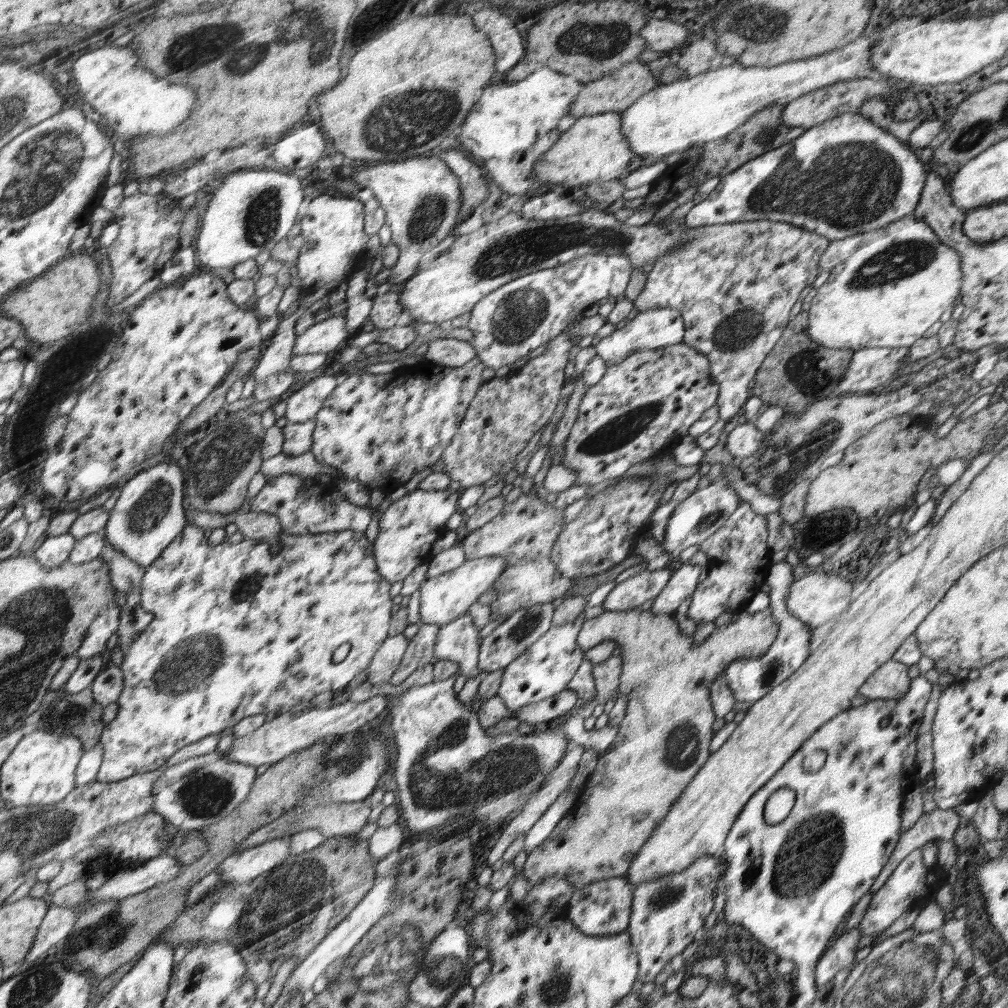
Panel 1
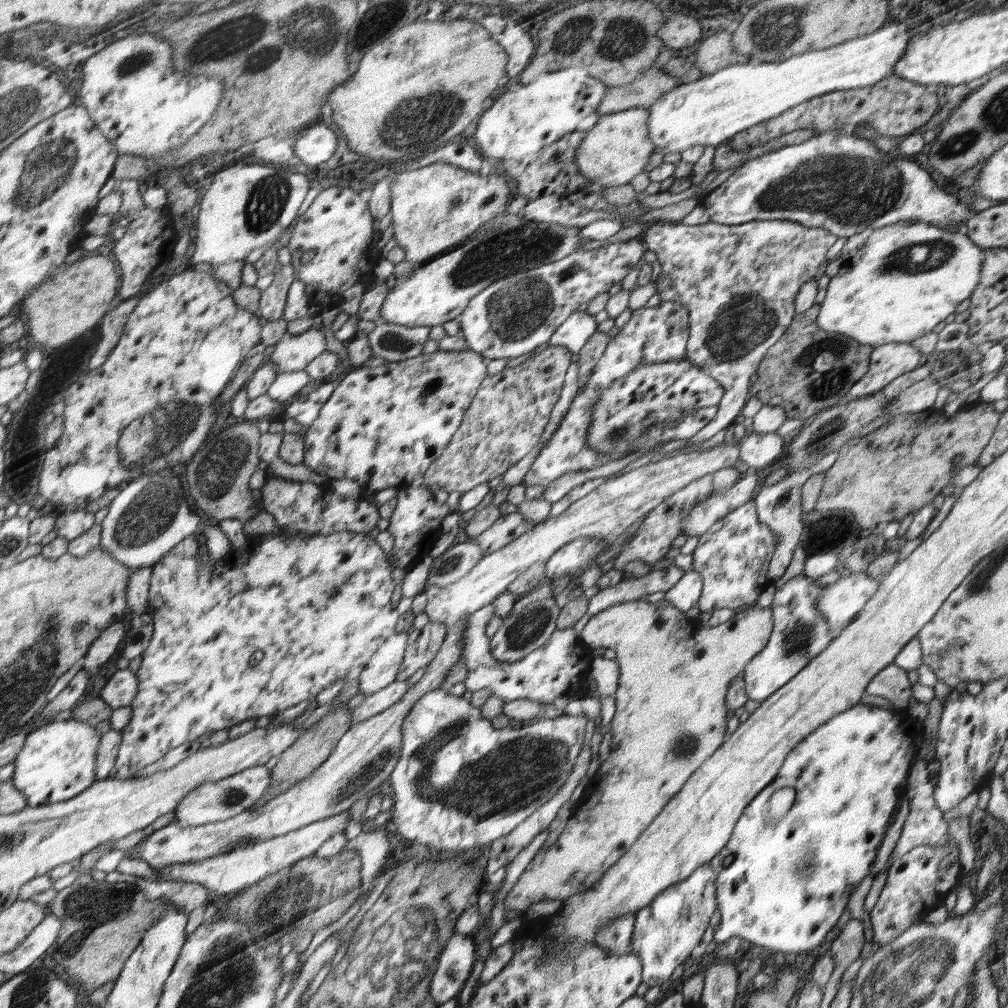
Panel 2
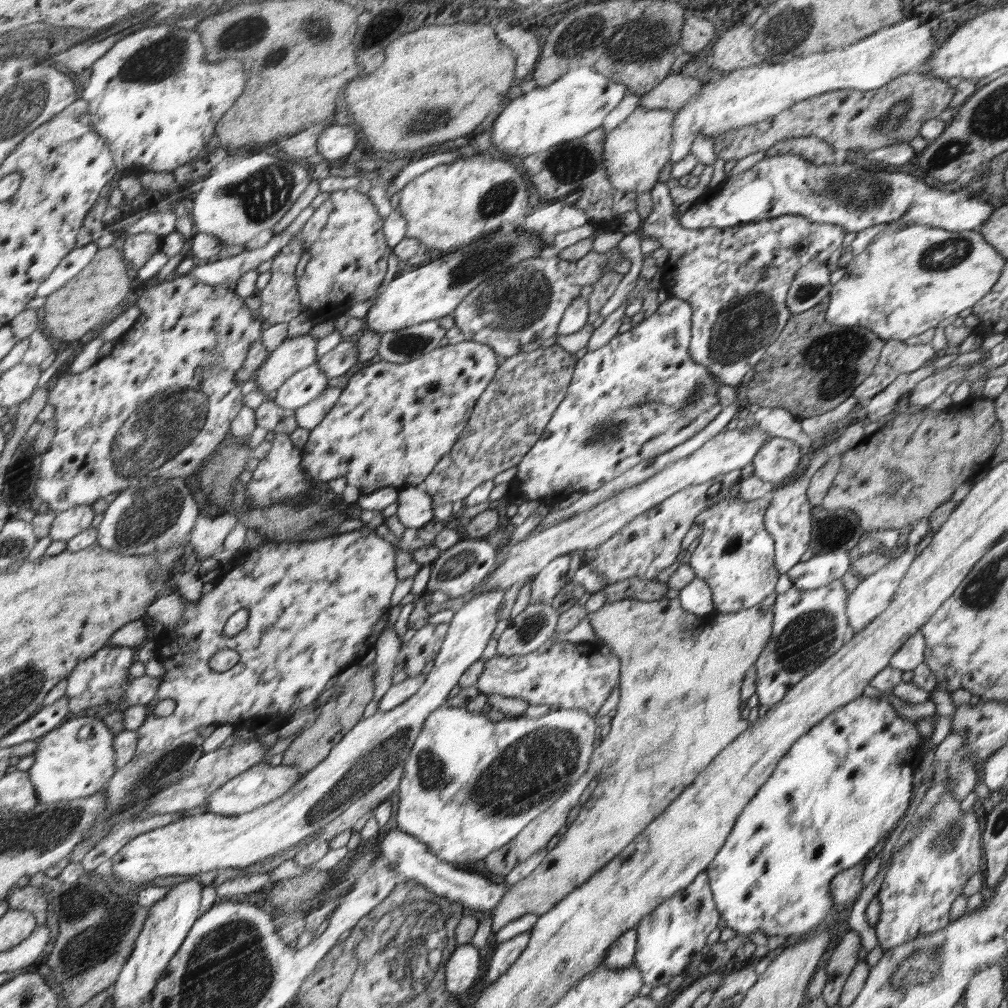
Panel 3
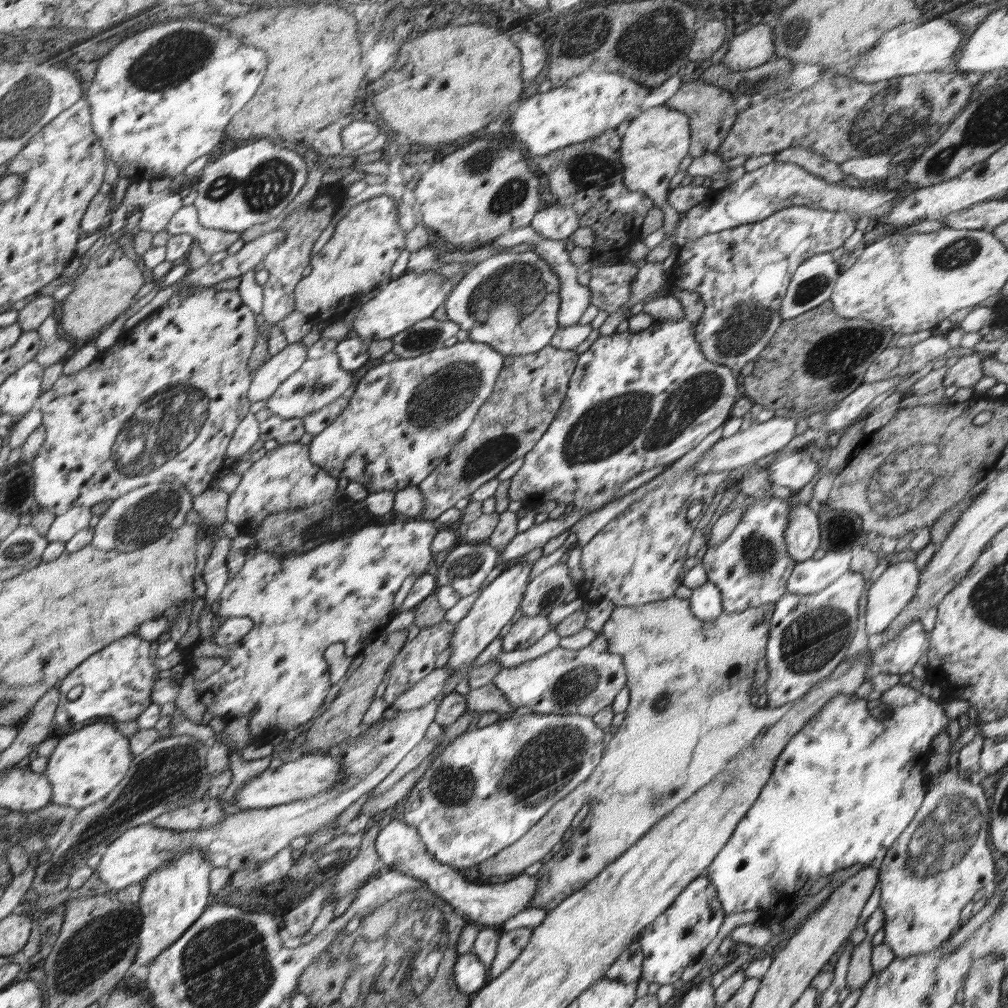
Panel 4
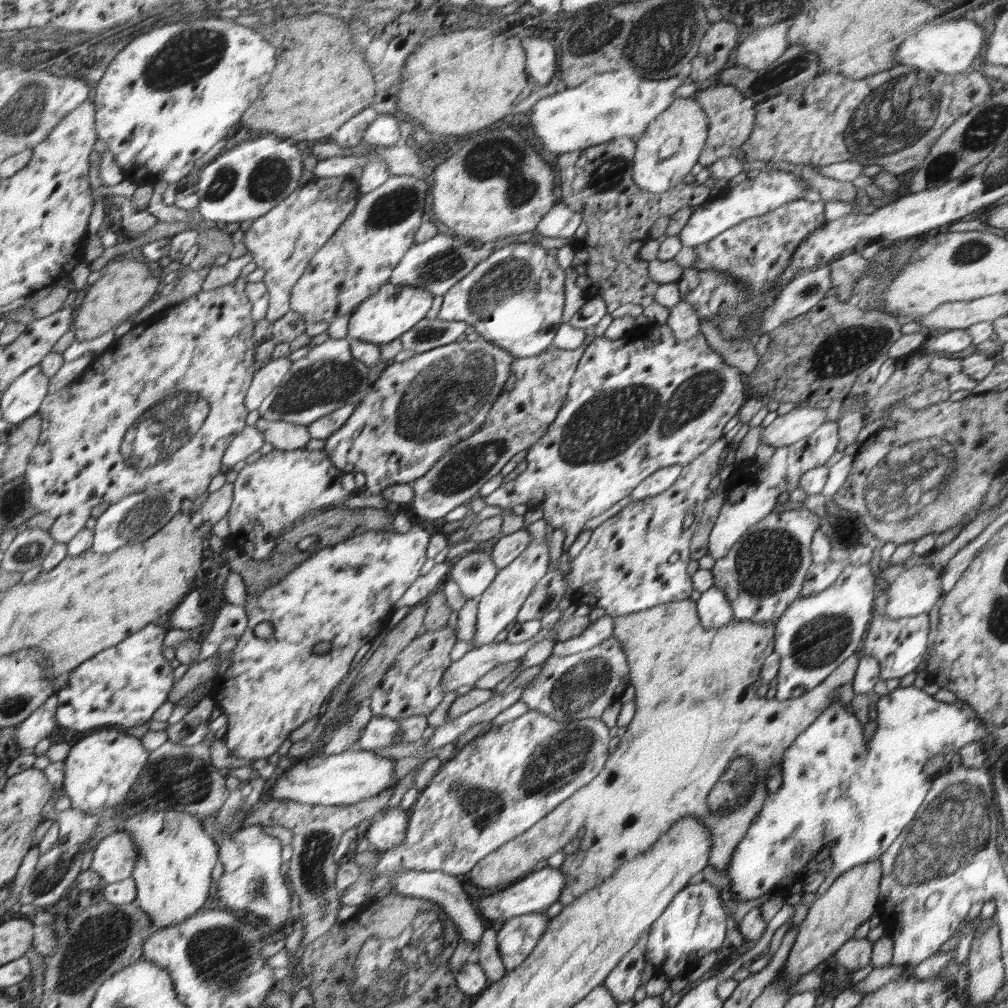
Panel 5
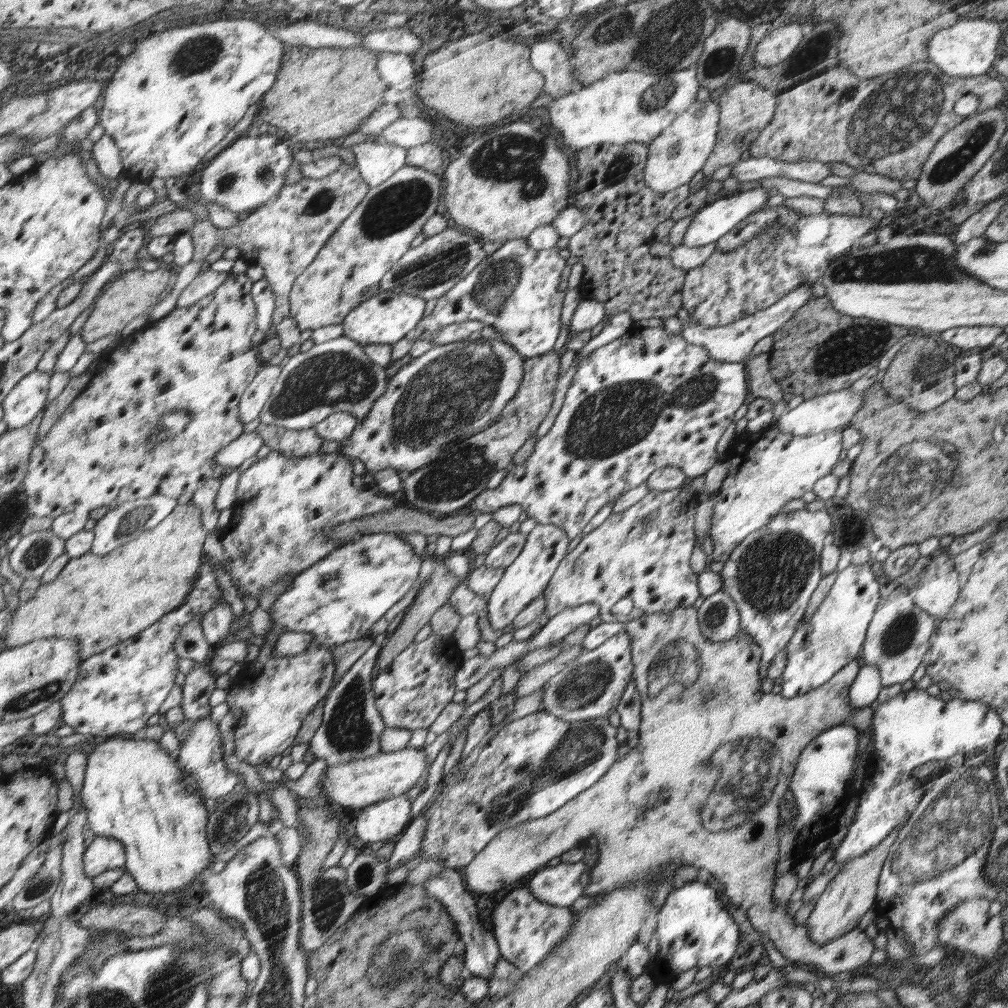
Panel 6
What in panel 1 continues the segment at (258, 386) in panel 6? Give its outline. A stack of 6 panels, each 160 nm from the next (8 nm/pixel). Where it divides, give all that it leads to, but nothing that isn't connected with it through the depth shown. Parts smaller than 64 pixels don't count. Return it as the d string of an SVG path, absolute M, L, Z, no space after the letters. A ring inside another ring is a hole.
M331 315L326 320L314 323L304 334L296 337L292 352L303 355L333 352L342 346L351 335L347 331L345 316Z

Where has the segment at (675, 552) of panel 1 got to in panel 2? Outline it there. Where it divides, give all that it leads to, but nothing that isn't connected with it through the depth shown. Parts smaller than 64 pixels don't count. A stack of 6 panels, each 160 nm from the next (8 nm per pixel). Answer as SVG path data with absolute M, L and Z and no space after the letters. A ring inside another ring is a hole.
M747 471L738 482L722 492L710 495L697 504L690 514L682 519L682 532L686 536L702 536L716 521L722 520L729 512L742 503L754 500L754 490L758 486L755 471Z

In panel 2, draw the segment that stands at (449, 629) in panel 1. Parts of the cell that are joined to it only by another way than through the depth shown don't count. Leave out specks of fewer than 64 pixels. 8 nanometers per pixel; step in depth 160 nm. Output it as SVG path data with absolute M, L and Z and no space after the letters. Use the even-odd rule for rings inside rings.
M490 603L467 618L466 642L464 642L461 660L468 669L468 676L464 680L467 690L476 692L482 688L488 688L493 695L502 698L506 703L521 699L550 703L562 696L572 698L581 695L580 690L583 684L586 684L590 678L594 648L586 645L573 627L555 631L545 647L526 655L525 659L514 663L504 663L492 656L490 640L485 634L487 622L494 616L494 611L494 605Z

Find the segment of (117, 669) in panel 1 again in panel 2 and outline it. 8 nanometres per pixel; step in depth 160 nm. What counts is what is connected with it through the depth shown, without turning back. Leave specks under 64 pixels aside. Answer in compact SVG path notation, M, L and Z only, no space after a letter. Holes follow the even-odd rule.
M132 670L117 671L101 690L100 698L115 710L133 706L140 694L142 681Z

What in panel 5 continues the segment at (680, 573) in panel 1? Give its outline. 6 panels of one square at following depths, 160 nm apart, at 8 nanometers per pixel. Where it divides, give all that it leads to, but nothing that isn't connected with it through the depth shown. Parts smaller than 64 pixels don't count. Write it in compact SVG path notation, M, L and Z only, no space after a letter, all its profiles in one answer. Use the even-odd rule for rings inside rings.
M710 587L701 592L696 603L701 624L706 629L724 627L733 619L732 605L729 603L728 594L723 589Z

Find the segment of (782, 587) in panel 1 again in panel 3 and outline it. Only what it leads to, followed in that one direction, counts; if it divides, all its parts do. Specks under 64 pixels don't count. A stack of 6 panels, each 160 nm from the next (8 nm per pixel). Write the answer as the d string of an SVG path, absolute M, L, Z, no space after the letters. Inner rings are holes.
M840 579L812 590L792 587L782 594L776 594L772 635L757 663L753 665L756 667L755 694L760 705L770 708L776 706L798 682L824 664L830 656L841 651L846 638L852 636L846 634L849 617L845 606L849 594Z

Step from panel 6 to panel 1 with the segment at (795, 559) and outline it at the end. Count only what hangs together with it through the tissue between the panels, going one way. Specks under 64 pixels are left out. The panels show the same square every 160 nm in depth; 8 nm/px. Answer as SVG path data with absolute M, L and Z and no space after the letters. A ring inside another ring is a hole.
M742 503L726 519L726 522L711 534L704 542L698 545L703 553L712 552L734 552L732 558L720 566L708 568L706 579L698 584L697 590L692 593L692 601L686 616L692 627L712 622L718 618L724 610L730 610L730 598L732 598L732 610L738 608L740 602L746 600L746 588L748 588L748 600L760 592L762 586L762 562L764 562L764 578L770 566L770 556L768 556L768 544L766 544L766 520L764 515L756 514L750 503ZM732 594L732 596L730 596Z

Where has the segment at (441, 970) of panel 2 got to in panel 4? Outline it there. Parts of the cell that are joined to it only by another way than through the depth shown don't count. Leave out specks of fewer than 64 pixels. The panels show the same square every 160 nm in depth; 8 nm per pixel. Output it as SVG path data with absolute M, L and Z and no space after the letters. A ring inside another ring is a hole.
M472 952L457 957L453 977L464 992L471 994L478 992L489 981L486 965Z

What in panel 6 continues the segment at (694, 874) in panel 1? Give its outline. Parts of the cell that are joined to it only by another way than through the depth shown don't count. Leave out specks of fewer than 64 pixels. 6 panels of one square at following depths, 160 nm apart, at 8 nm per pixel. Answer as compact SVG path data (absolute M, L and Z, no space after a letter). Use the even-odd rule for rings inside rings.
M693 880L673 889L668 896L657 914L654 934L646 946L649 957L664 964L672 974L682 974L694 966L722 966L729 962L739 949L740 925L722 908L716 890Z

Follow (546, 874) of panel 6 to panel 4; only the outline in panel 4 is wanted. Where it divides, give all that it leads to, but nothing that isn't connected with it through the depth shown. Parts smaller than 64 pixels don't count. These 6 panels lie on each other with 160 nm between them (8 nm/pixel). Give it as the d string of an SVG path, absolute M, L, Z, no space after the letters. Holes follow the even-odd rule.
M394 819L381 828L375 840L380 864L386 864L390 869L399 870L408 876L419 878L424 887L430 892L440 896L453 908L458 908L467 914L468 920L480 927L492 926L499 928L506 920L518 916L528 908L533 899L537 876L527 875L514 877L514 880L492 886L478 886L466 882L458 872L454 874L454 867L437 862L432 853L427 851L418 831L413 826L400 820Z

